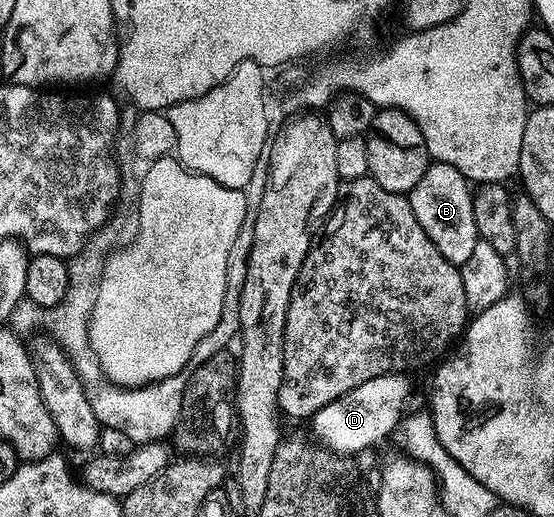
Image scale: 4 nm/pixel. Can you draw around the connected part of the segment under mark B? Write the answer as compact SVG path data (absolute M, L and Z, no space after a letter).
M431 161L424 176L420 176L420 180L408 194L412 212L416 220L420 220L420 228L428 232L432 244L436 244L436 248L440 248L443 256L456 267L462 267L468 260L479 240L476 219L473 216L475 195L469 188L471 189L468 179L456 172L452 164Z

